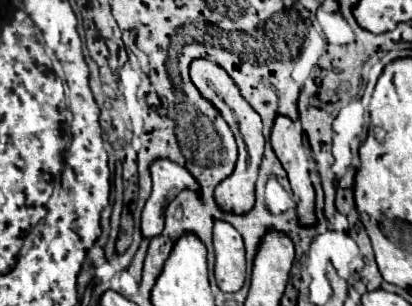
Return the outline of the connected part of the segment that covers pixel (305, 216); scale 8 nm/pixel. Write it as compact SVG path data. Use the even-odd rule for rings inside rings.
M276 115L272 135L272 149L288 173L290 187L298 203L298 217L302 225L312 225L314 219L314 187L308 179L308 157L302 143L302 127L286 115Z

